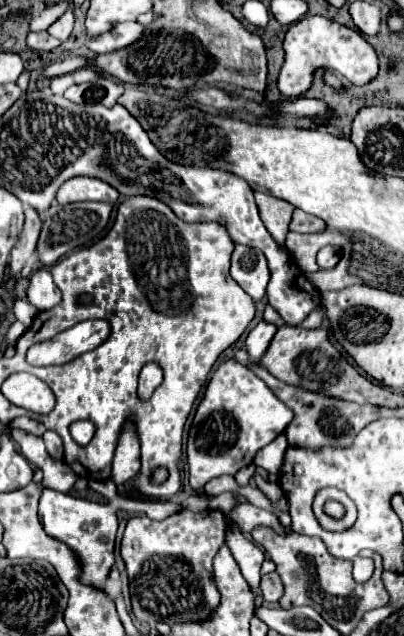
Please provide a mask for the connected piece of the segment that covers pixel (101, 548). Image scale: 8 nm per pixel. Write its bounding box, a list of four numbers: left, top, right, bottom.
[39,480,182,591]

